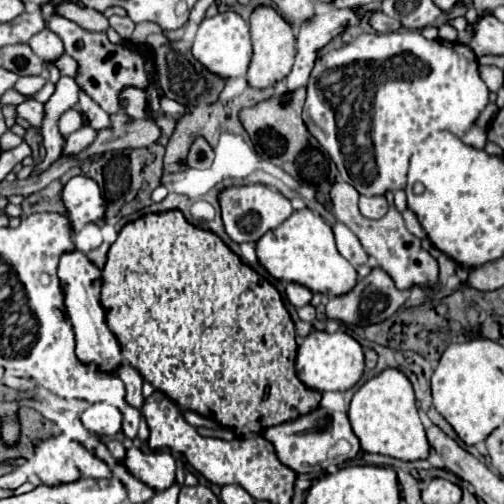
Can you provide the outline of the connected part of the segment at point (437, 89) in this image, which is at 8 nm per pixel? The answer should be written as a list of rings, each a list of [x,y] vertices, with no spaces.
[[[401,30],[361,34],[347,46],[327,52],[325,60],[323,56],[317,58],[307,82],[303,120],[337,164],[343,182],[351,184],[361,196],[385,196],[385,192],[405,190],[409,158],[417,142],[437,130],[449,130],[461,138],[487,104],[489,90],[479,78],[479,62],[467,44],[425,40],[419,32]]]

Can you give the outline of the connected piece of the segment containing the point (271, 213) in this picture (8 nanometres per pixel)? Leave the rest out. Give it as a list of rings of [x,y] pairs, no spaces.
[[[263,184],[253,186],[239,186],[239,188],[227,188],[219,196],[221,212],[223,212],[223,224],[227,234],[233,242],[257,242],[265,232],[277,228],[283,220],[287,220],[293,214],[291,202],[277,190],[271,190]]]

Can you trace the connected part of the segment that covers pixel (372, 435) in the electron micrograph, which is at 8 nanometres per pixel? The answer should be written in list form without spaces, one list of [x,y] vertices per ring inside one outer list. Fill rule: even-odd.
[[[383,370],[359,388],[349,406],[349,420],[363,452],[383,454],[405,462],[425,460],[429,456],[429,442],[417,414],[411,382],[399,370]]]

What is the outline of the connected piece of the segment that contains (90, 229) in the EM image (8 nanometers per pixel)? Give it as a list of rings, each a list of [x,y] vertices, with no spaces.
[[[89,224],[89,226],[85,226],[83,230],[79,230],[79,232],[73,236],[73,240],[75,240],[75,248],[77,248],[79,252],[85,252],[85,254],[87,254],[89,250],[101,246],[101,242],[103,242],[101,230],[99,230],[95,224]]]

